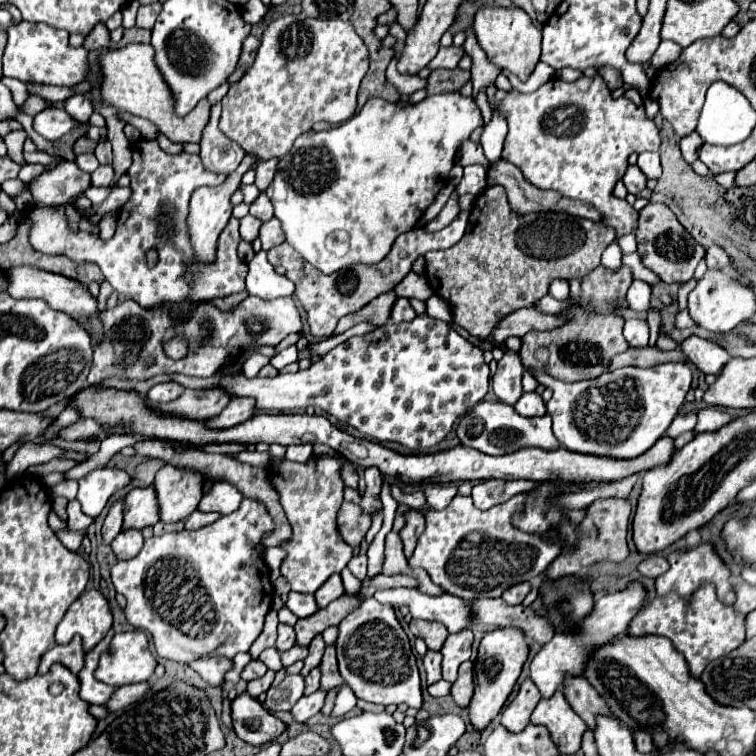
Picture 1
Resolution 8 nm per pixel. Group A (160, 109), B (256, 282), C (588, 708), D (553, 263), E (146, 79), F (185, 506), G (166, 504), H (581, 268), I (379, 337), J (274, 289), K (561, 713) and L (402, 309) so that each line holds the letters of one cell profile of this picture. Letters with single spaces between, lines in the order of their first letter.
A E
B J
C
D H
F G
I
K
L

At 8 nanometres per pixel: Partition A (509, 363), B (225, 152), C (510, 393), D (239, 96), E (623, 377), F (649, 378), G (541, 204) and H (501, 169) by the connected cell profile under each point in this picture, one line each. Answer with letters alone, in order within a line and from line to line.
A C
B
D
E F
G H

